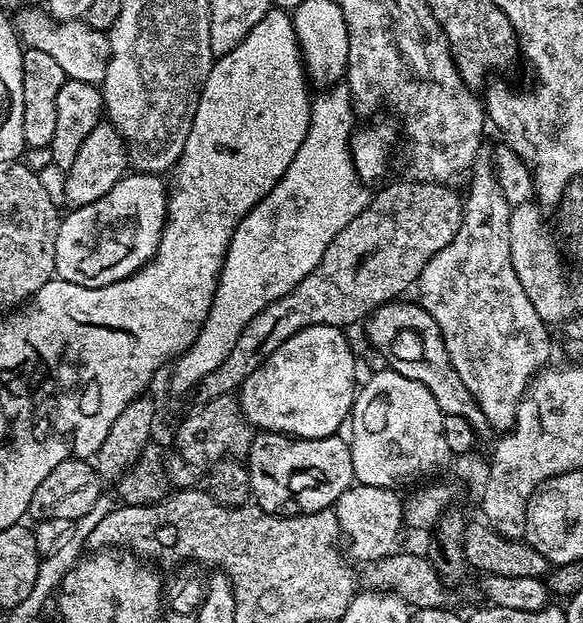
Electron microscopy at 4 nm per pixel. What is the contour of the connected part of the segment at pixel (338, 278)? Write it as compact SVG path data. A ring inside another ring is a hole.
M403 179L383 188L378 194L376 192L370 198L367 209L363 209L346 229L341 229L335 235L335 240L331 241L323 257L320 258L319 265L291 293L265 306L248 322L239 340L235 341L234 348L219 368L203 377L201 384L194 388L193 395L197 397L196 402L203 404L207 400L214 400L215 397L236 392L242 381L249 377L267 356L283 341L303 328L319 324L348 328L347 325L362 322L375 308L402 296L399 294L407 287L412 288L426 267L427 261L454 240L455 233L462 224L464 200L451 188L452 186L448 184Z

